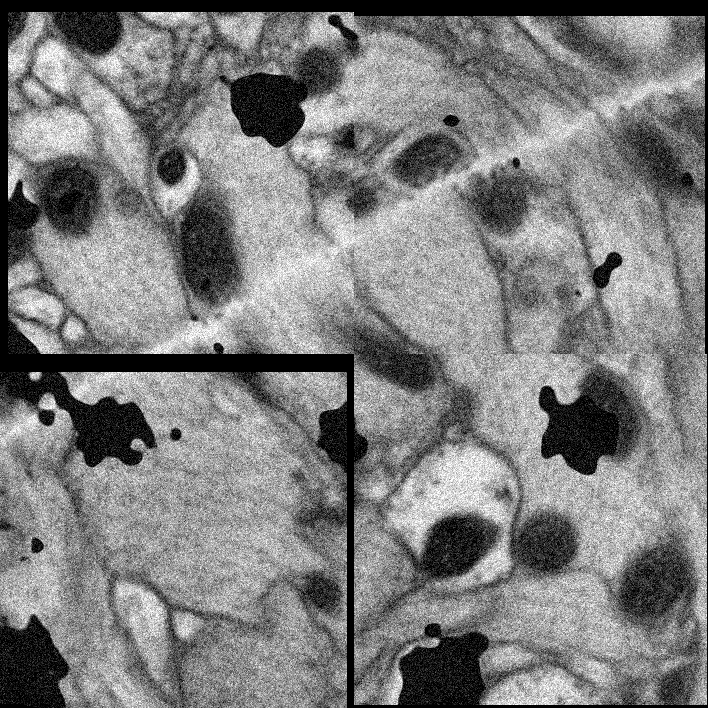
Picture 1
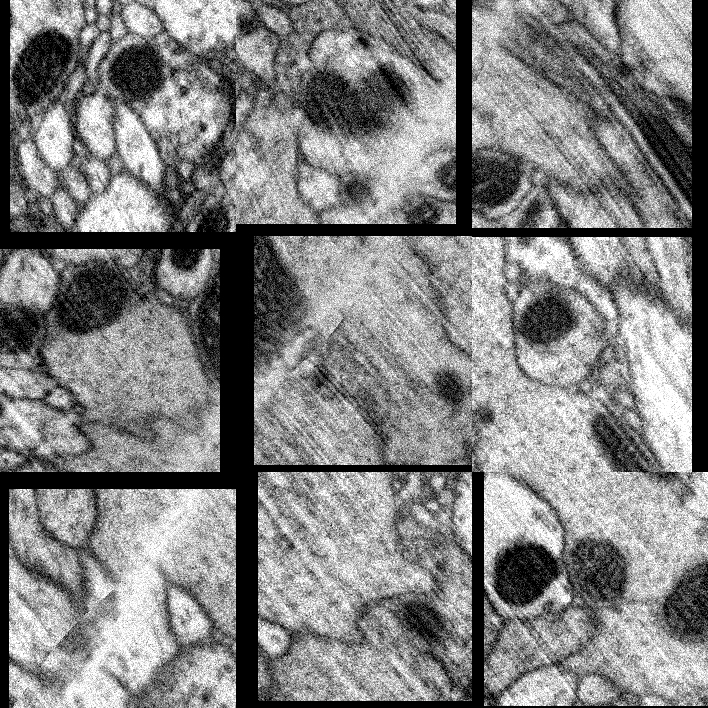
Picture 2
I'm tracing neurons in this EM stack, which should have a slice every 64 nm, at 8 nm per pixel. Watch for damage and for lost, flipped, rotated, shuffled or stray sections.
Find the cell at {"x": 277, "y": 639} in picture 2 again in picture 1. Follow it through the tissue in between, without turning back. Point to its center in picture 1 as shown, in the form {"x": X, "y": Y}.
{"x": 189, "y": 628}

